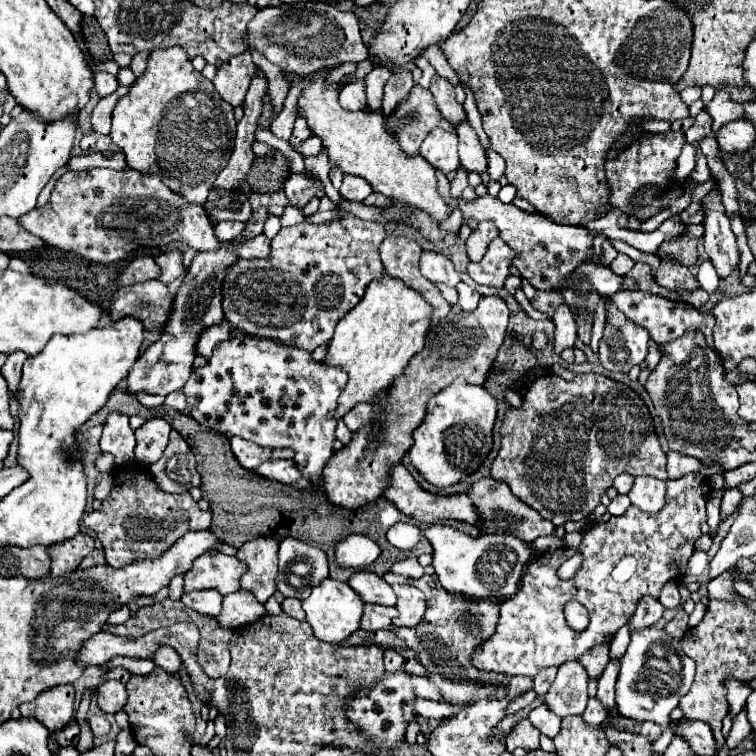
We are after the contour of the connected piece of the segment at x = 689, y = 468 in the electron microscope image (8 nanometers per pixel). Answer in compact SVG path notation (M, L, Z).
M674 450L668 452L668 478L680 478L696 470L702 470L702 464L698 462L698 458L688 458L686 454L678 454Z

